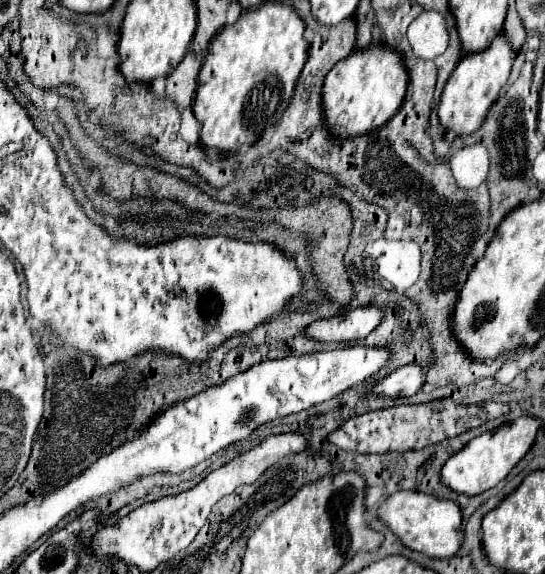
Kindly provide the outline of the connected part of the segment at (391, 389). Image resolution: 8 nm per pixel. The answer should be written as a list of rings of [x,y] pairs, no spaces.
[[[405,365],[395,369],[391,375],[387,375],[373,389],[373,393],[381,393],[391,399],[413,397],[423,385],[425,385],[425,371],[421,369],[421,365]]]

